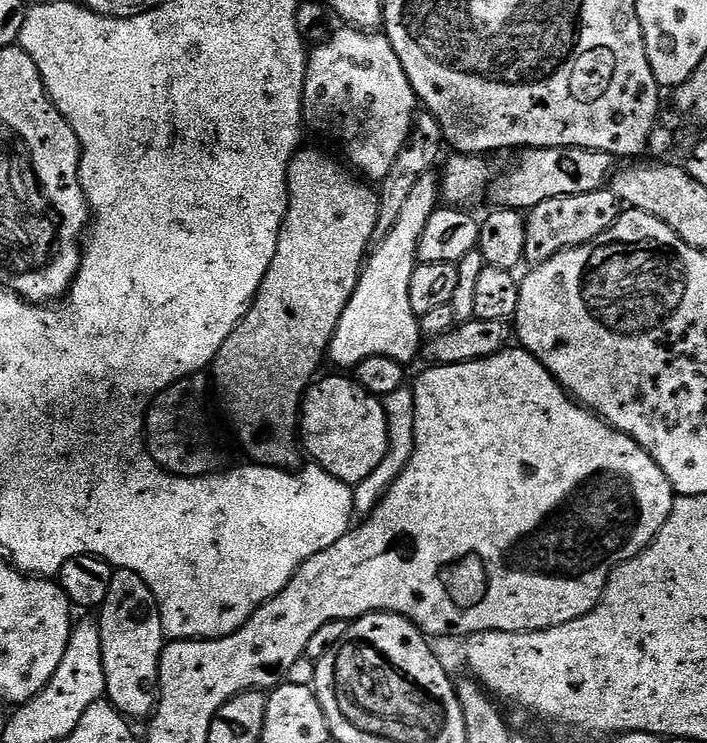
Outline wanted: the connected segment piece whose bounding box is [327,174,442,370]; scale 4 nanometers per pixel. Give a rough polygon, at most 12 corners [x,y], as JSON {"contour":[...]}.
{"contour":[[418,180],[379,237],[327,359],[408,366],[422,352],[410,278],[442,200]]}

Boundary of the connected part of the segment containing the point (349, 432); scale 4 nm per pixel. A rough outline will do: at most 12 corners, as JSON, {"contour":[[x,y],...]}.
{"contour":[[347,375],[302,397],[302,444],[355,486],[388,453],[381,397]]}

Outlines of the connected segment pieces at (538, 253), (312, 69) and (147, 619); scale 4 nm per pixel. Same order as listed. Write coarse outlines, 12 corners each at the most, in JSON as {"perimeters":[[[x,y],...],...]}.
{"perimeters":[[[607,187],[538,202],[526,216],[525,261],[610,230],[621,211]],[[387,35],[311,49],[304,119],[383,182],[416,123]],[[137,572],[98,610],[108,703],[155,713],[166,637]]]}

